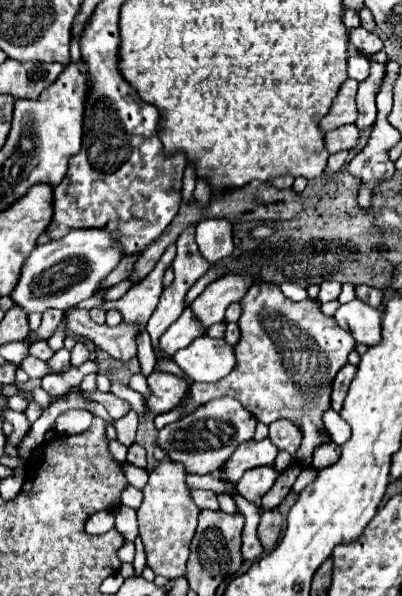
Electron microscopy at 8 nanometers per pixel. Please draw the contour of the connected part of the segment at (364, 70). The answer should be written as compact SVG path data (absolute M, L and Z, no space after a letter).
M364 56L348 58L348 76L362 82L368 78L368 60Z

